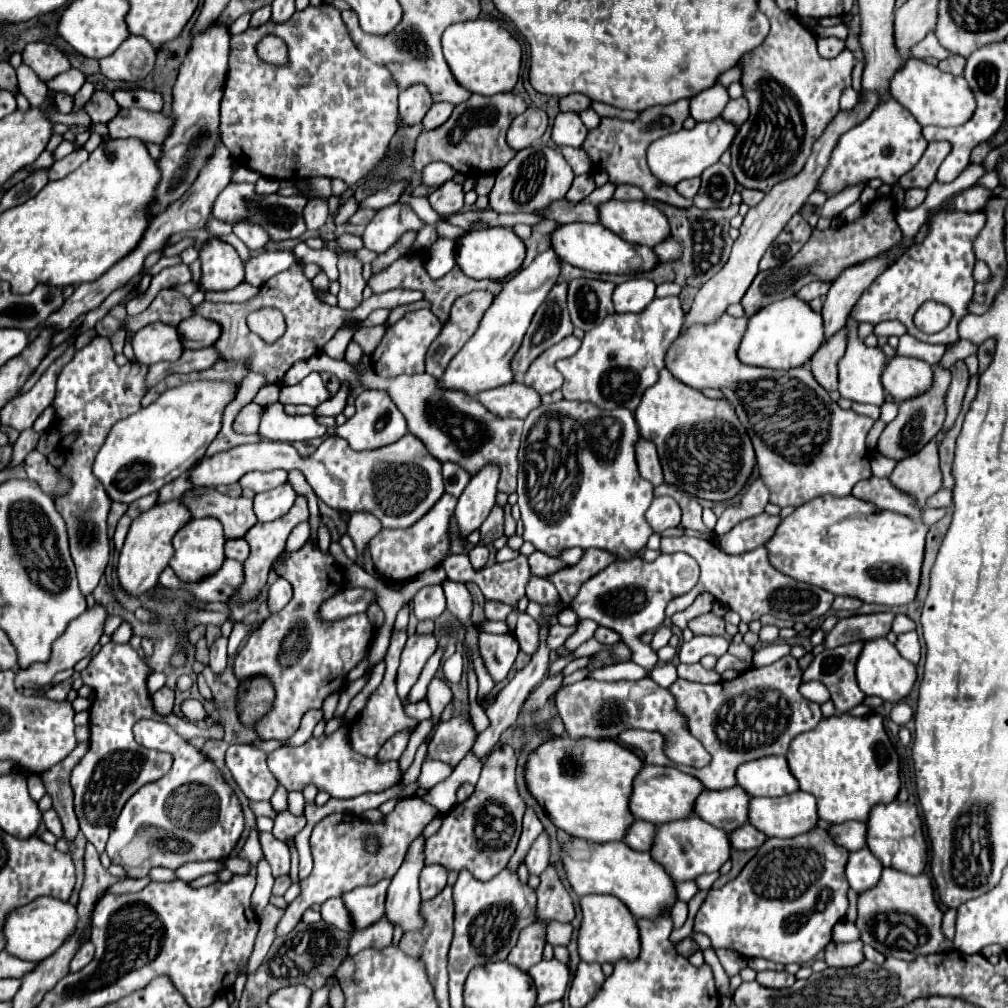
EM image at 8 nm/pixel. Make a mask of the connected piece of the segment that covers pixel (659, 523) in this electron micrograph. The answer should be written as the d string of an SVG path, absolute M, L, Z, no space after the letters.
M660 496L660 498L654 498L654 502L650 504L646 512L646 520L658 534L662 534L668 528L680 526L682 510L674 498Z

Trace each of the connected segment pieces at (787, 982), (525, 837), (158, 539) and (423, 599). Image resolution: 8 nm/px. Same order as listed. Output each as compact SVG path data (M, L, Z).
M766 970L766 972L758 972L756 982L764 988L778 988L780 990L780 988L792 986L796 982L796 978L788 972L770 972L770 970Z
M528 808L528 810L526 810L526 814L524 814L524 830L522 830L520 842L518 842L516 852L512 854L512 858L510 858L508 866L506 866L508 870L518 872L518 866L524 862L524 858L526 858L526 854L528 854L528 850L530 850L532 842L534 842L540 834L542 834L542 824L540 824L540 820L536 818L534 810L532 810L532 808Z
M174 498L168 502L158 502L156 506L152 506L148 512L140 514L132 522L124 548L120 552L120 560L118 560L118 580L128 594L132 596L144 594L158 582L160 572L168 566L174 554L172 536L190 520L192 520L190 508L182 502L182 498Z
M424 586L412 600L412 610L418 620L438 618L446 610L446 598L442 586Z

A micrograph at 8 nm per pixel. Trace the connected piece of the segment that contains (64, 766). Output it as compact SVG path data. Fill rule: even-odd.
M78 744L68 758L64 758L64 762L58 762L56 766L52 766L46 772L40 772L40 778L44 782L46 794L52 798L52 808L56 810L62 826L64 826L64 838L70 842L76 838L78 834L78 820L74 814L74 806L72 806L72 788L70 788L70 770L72 766L76 766L76 762L86 754L86 746Z

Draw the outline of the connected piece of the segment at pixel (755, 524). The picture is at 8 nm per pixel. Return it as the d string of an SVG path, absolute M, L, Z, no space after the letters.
M760 514L756 518L750 518L748 522L740 522L740 526L734 526L728 534L718 536L716 544L726 554L744 554L756 550L758 546L764 546L768 538L774 536L780 522L780 516Z

